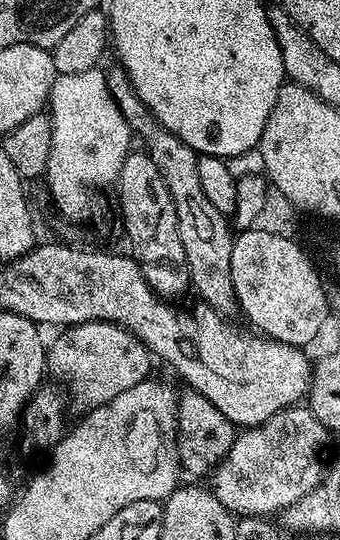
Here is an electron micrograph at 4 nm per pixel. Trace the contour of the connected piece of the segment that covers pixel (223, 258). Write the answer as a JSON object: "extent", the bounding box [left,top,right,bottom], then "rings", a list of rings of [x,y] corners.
{"extent":[108,68,237,316],"rings":[[[122,68],[109,69],[108,88],[114,104],[118,104],[120,117],[126,120],[129,131],[144,138],[143,149],[154,160],[158,172],[162,172],[162,180],[166,180],[166,188],[170,188],[170,196],[174,200],[174,208],[178,216],[178,236],[182,240],[182,248],[186,248],[188,276],[191,289],[200,293],[199,301],[203,305],[214,308],[225,316],[237,309],[234,296],[234,280],[230,280],[230,252],[232,251],[233,231],[229,219],[202,192],[202,184],[198,184],[198,157],[190,144],[182,144],[174,132],[162,128],[158,120],[142,104],[138,92],[134,92],[134,84],[130,84],[128,73]]]}

